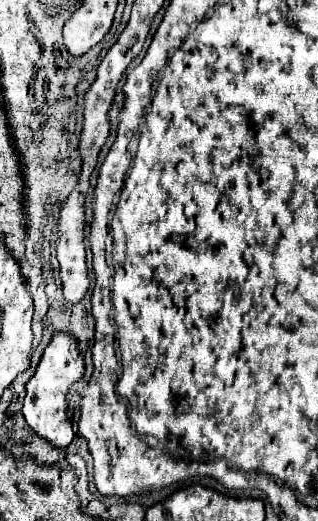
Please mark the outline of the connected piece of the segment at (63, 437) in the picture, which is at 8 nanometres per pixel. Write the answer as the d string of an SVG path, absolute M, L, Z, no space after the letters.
M59 332L53 336L49 346L45 348L33 378L27 382L27 394L23 400L23 416L27 424L39 436L49 440L57 448L67 448L75 436L71 430L71 412L67 406L67 394L69 394L71 384L83 378L83 372L85 372L85 364L81 360L81 352L79 352L75 336L67 332Z

